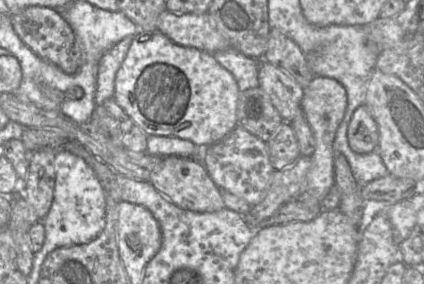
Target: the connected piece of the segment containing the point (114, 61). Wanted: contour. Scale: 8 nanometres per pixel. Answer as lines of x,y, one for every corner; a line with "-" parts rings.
125,37
101,57
95,92
96,105
100,105
108,99
113,99
116,74
128,53
133,37

